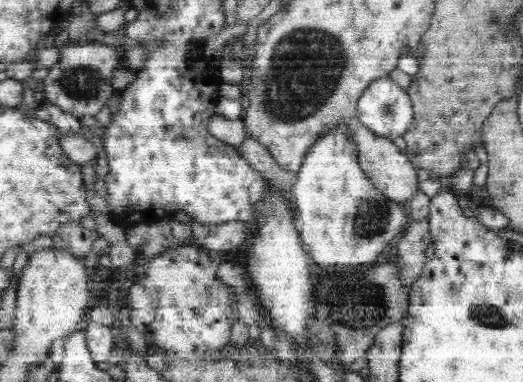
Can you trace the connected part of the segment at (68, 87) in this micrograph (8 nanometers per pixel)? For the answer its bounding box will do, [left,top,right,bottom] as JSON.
[45,41,120,119]

